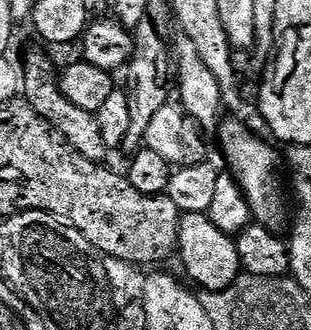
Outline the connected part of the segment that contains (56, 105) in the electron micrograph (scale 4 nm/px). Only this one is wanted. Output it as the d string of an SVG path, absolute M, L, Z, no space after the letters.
M29 52L26 54L25 64L23 63L23 96L52 128L59 130L59 134L63 134L63 138L67 138L67 142L71 142L71 146L79 150L79 154L98 162L106 159L104 156L107 155L107 149L96 115L80 109L71 102L70 98L64 96L60 88L58 69L53 69L53 60L47 53Z

